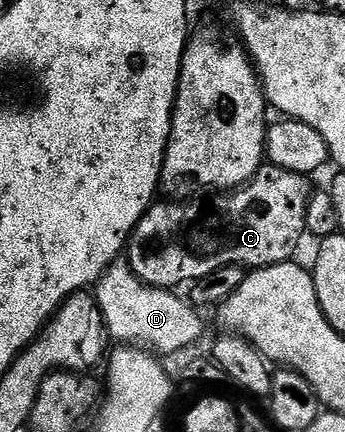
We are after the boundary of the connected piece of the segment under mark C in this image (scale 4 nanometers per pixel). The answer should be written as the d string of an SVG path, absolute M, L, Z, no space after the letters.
M267 163L246 185L231 192L216 192L212 201L187 201L184 205L174 205L171 201L160 200L152 204L147 214L136 223L125 250L126 264L146 285L175 291L226 265L241 265L254 271L292 260L295 244L307 233L305 215L313 192L313 186L307 181L310 180L304 174L290 173Z

